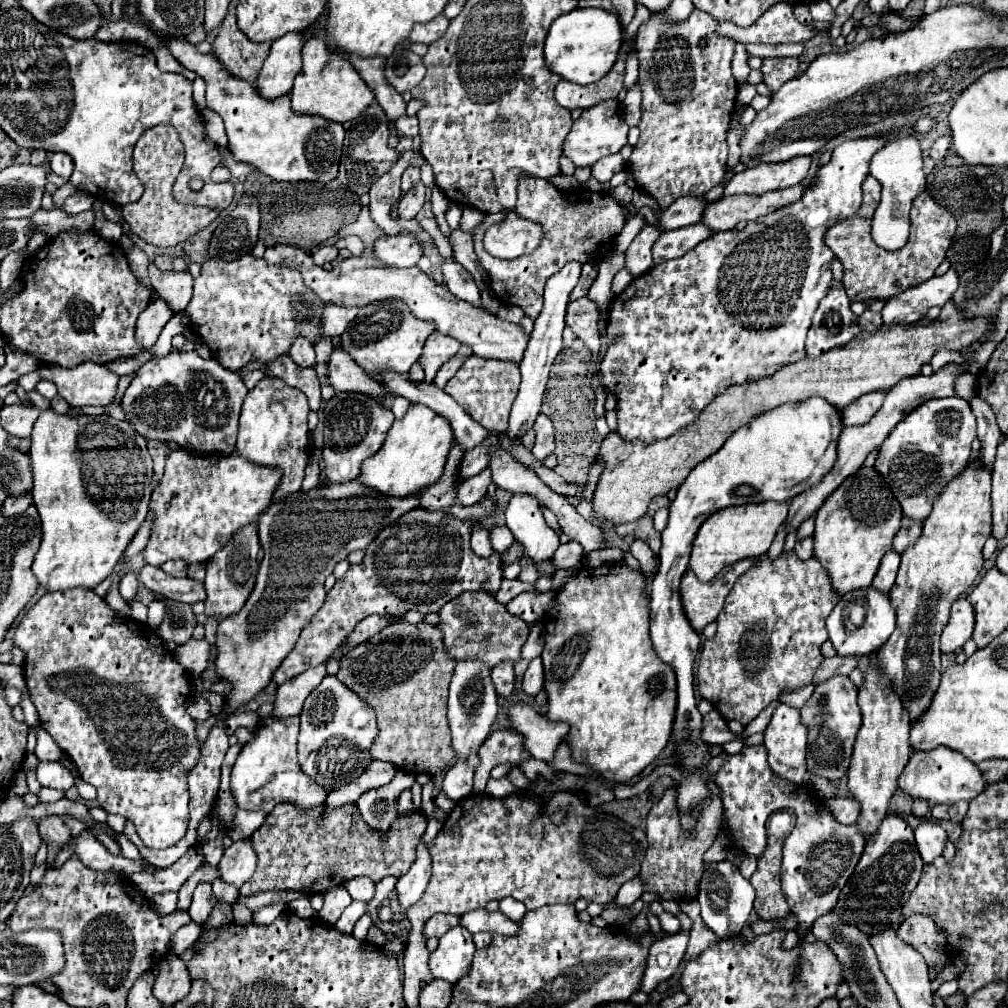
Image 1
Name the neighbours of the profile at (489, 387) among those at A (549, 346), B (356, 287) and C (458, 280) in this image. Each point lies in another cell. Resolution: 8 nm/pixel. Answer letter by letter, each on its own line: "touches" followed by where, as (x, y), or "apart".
A: touches (515, 398)
B: touches (494, 359)
C: apart

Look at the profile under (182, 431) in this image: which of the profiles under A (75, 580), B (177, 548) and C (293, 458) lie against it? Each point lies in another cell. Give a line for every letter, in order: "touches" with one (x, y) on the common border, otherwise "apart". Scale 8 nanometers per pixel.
A: touches (136, 431)
B: touches (207, 453)
C: touches (238, 421)

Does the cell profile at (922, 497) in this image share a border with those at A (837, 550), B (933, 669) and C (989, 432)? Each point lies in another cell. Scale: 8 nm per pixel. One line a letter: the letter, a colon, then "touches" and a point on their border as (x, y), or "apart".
A: touches (889, 489)
B: touches (944, 490)
C: touches (974, 416)

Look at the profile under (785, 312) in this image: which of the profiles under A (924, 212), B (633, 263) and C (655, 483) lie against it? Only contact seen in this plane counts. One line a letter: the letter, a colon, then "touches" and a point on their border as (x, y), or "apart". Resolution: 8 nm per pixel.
A: touches (844, 220)
B: touches (645, 272)
C: touches (673, 434)

